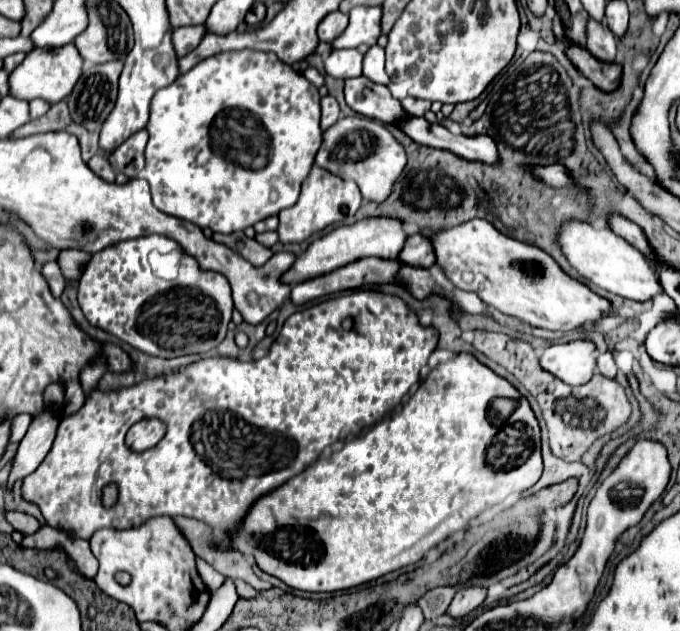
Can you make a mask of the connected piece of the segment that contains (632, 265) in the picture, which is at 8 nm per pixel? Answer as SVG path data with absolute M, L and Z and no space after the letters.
M566 222L562 226L562 234L558 238L564 256L568 262L590 282L596 286L618 294L622 298L646 302L662 292L656 272L652 270L650 260L632 244L628 244L622 236L612 230L598 230L586 222Z

